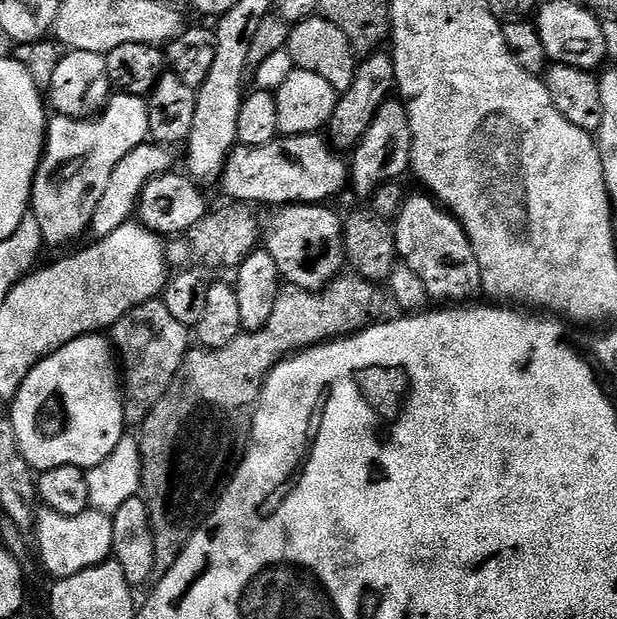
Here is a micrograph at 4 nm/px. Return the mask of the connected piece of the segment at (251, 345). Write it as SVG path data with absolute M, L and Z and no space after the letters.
M340 275L336 277L334 281L330 281L325 288L318 291L302 289L296 285L284 284L277 295L277 303L273 306L273 315L269 315L269 320L265 323L265 327L261 327L261 331L253 331L252 333L242 332L237 339L233 339L233 343L229 343L229 347L221 347L220 349L192 347L188 349L185 359L181 363L181 367L173 379L173 383L169 383L169 391L165 391L165 395L161 395L161 399L157 399L153 411L149 411L145 423L137 433L139 450L141 451L141 463L143 464L141 467L141 479L143 480L141 496L151 516L153 563L155 564L156 578L165 576L173 567L173 563L177 563L181 551L185 551L189 539L193 539L193 535L203 526L203 522L207 520L207 516L211 513L211 510L214 509L215 506L218 505L219 500L223 498L223 493L227 489L227 484L231 482L231 478L235 476L236 471L239 469L239 464L241 464L243 458L246 457L247 447L251 444L251 424L255 418L255 406L259 404L259 396L263 390L263 384L267 382L267 376L269 376L282 361L287 360L288 357L297 353L302 353L305 349L311 349L315 345L322 345L341 337L349 337L352 333L359 333L362 329L368 329L371 325L376 324L376 322L384 316L383 308L389 305L388 294L374 281L366 281L364 277L358 275L347 276L348 275Z

